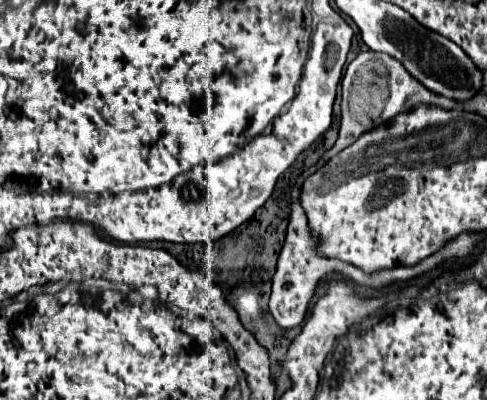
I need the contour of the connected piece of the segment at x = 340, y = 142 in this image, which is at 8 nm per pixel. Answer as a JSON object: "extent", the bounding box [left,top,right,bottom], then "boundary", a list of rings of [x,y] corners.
{"extent":[321,50,449,161],"boundary":[[[371,50],[361,52],[347,67],[347,71],[343,75],[341,80],[341,124],[339,128],[338,139],[335,145],[321,157],[323,161],[329,161],[331,157],[335,157],[337,153],[341,153],[345,147],[349,147],[351,143],[357,141],[357,137],[363,135],[363,131],[371,131],[375,127],[381,127],[385,125],[387,121],[395,119],[399,113],[407,113],[407,111],[413,111],[415,107],[419,105],[433,105],[433,107],[441,107],[441,109],[449,109],[449,101],[441,101],[437,105],[437,99],[443,99],[443,97],[437,97],[437,95],[431,95],[431,91],[423,89],[423,85],[419,85],[405,69],[401,69],[401,63],[395,61],[393,57],[385,54],[374,52]]]}

